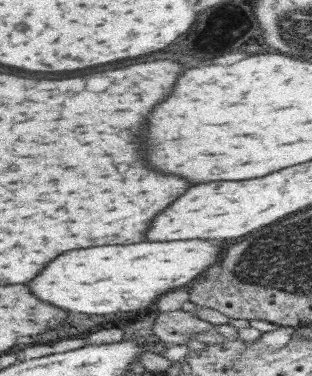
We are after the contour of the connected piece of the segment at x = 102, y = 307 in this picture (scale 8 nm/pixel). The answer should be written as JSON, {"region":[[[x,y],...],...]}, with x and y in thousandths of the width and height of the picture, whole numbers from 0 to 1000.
{"region":[[[663,636],[593,641],[452,641],[420,652],[330,652],[215,668],[176,684],[99,753],[93,774],[189,822],[253,827],[285,838],[337,838],[381,827],[471,822],[510,785],[542,769],[587,763],[638,737],[654,715],[673,715],[708,657]]]}

